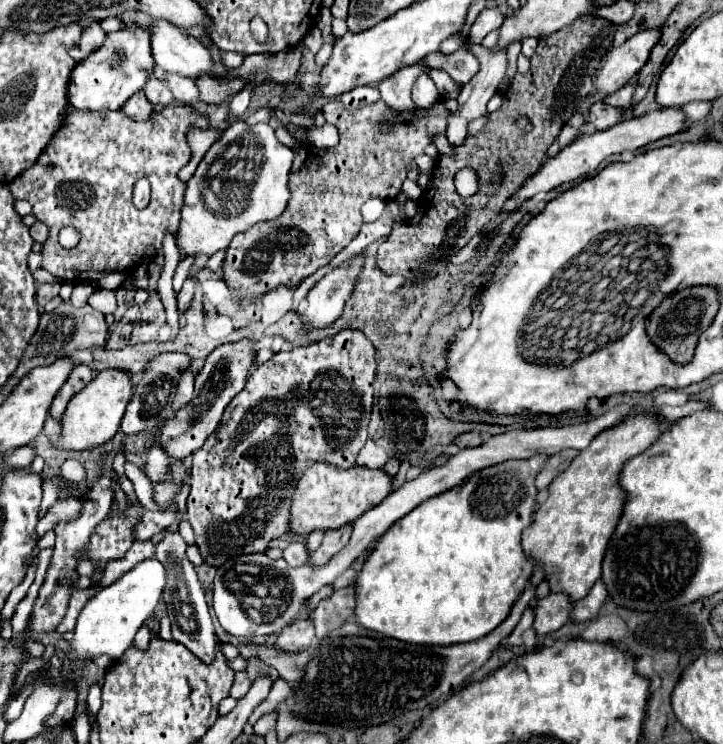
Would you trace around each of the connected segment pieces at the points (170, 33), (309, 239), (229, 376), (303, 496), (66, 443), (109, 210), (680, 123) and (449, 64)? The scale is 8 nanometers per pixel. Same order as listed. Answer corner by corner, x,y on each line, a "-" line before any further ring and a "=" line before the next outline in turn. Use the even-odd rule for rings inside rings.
154,19
146,29
150,29
150,47
156,65
190,79
210,73
210,51
184,29
162,19
=
332,99
322,107
326,121
334,123
340,131
338,147
308,147
306,159
296,163
296,169
294,165
290,169
292,199
286,211
278,219
262,221
246,233
238,233
226,249
222,279
230,289
238,291
240,301
256,299
278,285
300,285
306,277
328,265
358,235
362,227
362,203
370,197
380,197
384,201
396,199
410,161
424,153
430,135
444,133
446,129
450,111
442,101
424,111
424,119
410,125
392,125
388,133
382,133
378,117
390,115
384,101
376,101
362,109
346,109
340,99
=
242,339
238,343
226,343
216,347
204,361
202,369
196,375
194,385
194,397
188,405
178,409
172,419
168,419
154,437
154,445
158,445
170,459
180,461
194,451
198,451
210,433
214,433
216,425
220,423
220,417
226,409
226,405
232,401
234,395
246,385
250,367
254,361
254,343
248,339
=
314,463
296,481
290,503
290,533
310,535
312,531
340,529
356,521
374,505
382,503
390,493
390,485
392,477
388,477
382,469
368,469
358,465
352,469
338,469
326,463
=
106,369
98,373
82,391
78,391
70,399
60,423
62,435
58,443
54,443
54,447
62,451
84,451
108,443
120,429
120,421
124,417
124,409
130,397
132,397
132,383
126,371
=
188,105
178,107
164,107
162,117
160,113
154,113
148,121
132,121
122,111
78,111
70,109
64,117
60,129
54,133
38,161
26,169
22,175
18,175
8,189
16,199
26,199
32,205
32,215
36,221
42,221
48,225
48,239
44,241
42,249
42,269
58,277
66,283
96,283
100,277
108,273
118,273
130,265
130,261
140,255
146,247
154,247
156,251
162,247
162,239
166,231
172,235
178,231
180,221
180,209
182,209
182,197
186,183
178,179
178,171
190,161
190,147
186,143
186,133
190,125
198,125
202,129
208,129
208,119
202,115
192,113
-
140,177
150,179
152,195
150,205
144,211
138,211
132,203
132,191
134,183
-
64,225
74,225
78,233
82,235
80,243
74,249
64,249
58,243
58,231
=
660,109
660,111
652,111
646,113
642,117
636,119
628,119
628,121
620,121
618,125
604,129
604,131
594,131
588,135
580,135
580,139
576,139
572,145
564,147
556,157
548,159
540,171
536,175
532,175
512,197
514,203
524,203
526,199
530,199
532,195
540,193
540,191
550,191
554,189
558,183
568,183
568,181
576,181
580,177
590,177
594,175
594,171
598,169
598,165
610,157
610,155
618,155
622,151
636,151
656,139
662,137
670,137
674,133
682,133
682,129
688,129
688,121
684,111
680,109
=
462,47
462,49
458,49
456,53
452,53
448,57
444,57
442,53
430,53
430,57
422,57
422,61
418,61
418,65
446,69
446,73
460,87
466,85
466,81
470,81
480,69
478,57
472,51
468,51
468,47

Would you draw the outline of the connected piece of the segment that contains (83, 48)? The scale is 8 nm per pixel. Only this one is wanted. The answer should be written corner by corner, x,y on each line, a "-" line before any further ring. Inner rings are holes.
92,21
90,25
84,27
78,45
74,45
74,47
70,49
70,57
76,59
76,61
82,61
88,53
92,53
94,49
98,49
98,47
102,45
104,35
106,35
106,33
100,29
98,21

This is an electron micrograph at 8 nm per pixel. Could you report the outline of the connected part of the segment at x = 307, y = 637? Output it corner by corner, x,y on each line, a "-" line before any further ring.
298,619
286,625
282,633
278,635
274,647
284,653
300,653
302,649
308,649
314,643
314,623
312,619

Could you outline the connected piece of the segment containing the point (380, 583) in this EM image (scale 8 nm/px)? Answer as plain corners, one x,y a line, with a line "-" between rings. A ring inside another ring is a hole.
534,455
530,459
520,459
520,461
504,461
498,463
494,467
486,467
474,475
470,475
466,479
466,483
452,487
450,491
444,491
428,501
424,501
422,505
418,505
418,509
410,511
406,517
402,517
402,521
396,521
374,545
372,555
366,557
366,563
356,579
356,607
354,607
354,615
356,621
366,627
372,629
376,633
382,633
384,637
394,637
398,641
408,641
410,645
456,645
456,643
470,643
476,639
482,639
486,633
490,633
492,629
496,629
510,613
514,601
520,597
520,593
524,591
524,587
528,585
528,579
532,575
534,563
532,559
526,559
526,553
522,551
520,545
520,535
522,531
530,525
530,517
532,517
532,507
536,505
536,495
538,489
534,485
534,479
538,475
538,471
542,469
542,465
546,463
546,455

